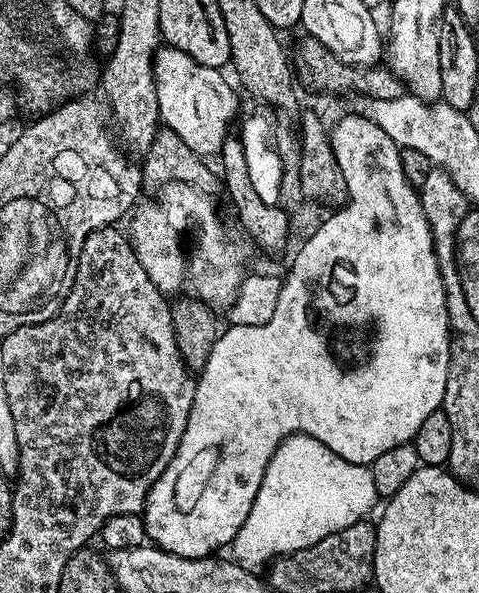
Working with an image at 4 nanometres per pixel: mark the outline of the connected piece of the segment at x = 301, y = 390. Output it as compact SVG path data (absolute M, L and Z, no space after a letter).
M353 112L353 114L347 115L346 118L339 119L337 123L332 123L329 139L331 140L331 148L337 151L339 168L343 168L343 180L347 187L347 201L340 208L334 209L337 211L298 248L297 255L294 256L293 263L289 266L289 271L283 274L279 300L275 306L275 316L271 316L271 320L267 320L267 324L229 326L218 333L215 348L211 348L211 356L207 356L207 364L199 371L199 377L196 379L197 387L195 388L195 396L191 404L187 428L179 440L179 448L175 452L171 464L167 464L167 468L159 476L159 480L155 480L155 484L149 490L149 495L145 497L143 517L145 519L146 539L152 545L160 548L160 550L166 550L180 558L208 558L216 555L218 552L224 551L221 549L224 546L226 549L232 543L233 537L239 532L239 528L243 528L243 520L247 520L247 516L251 512L251 504L255 504L255 496L259 496L259 484L263 484L263 476L267 472L267 464L271 464L271 456L275 456L275 448L279 448L279 444L284 438L290 438L293 434L306 434L315 440L319 440L319 444L327 444L327 448L331 448L331 452L335 452L335 456L339 456L351 464L369 466L371 462L375 461L377 456L382 456L383 452L388 452L391 448L395 448L397 445L403 445L405 442L412 442L415 432L419 432L419 424L423 424L423 420L427 420L427 416L431 416L431 412L442 409L445 400L445 389L447 388L447 368L449 367L449 317L447 316L447 300L443 296L443 280L439 276L439 264L435 260L435 248L431 240L431 228L427 224L427 218L423 216L423 208L421 207L421 199L418 191L413 189L403 174L401 151L393 143L391 136L387 136L387 132L383 132L383 128L379 128L379 124L367 120L359 112Z

